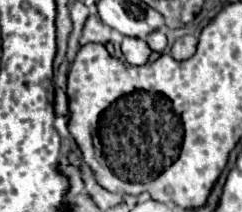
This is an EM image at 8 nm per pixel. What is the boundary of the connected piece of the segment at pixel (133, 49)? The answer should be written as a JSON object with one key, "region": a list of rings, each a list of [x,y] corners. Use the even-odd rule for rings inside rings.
{"region":[[[123,37],[121,51],[125,55],[125,61],[131,65],[145,65],[149,61],[149,55],[151,55],[149,45],[137,37]]]}

